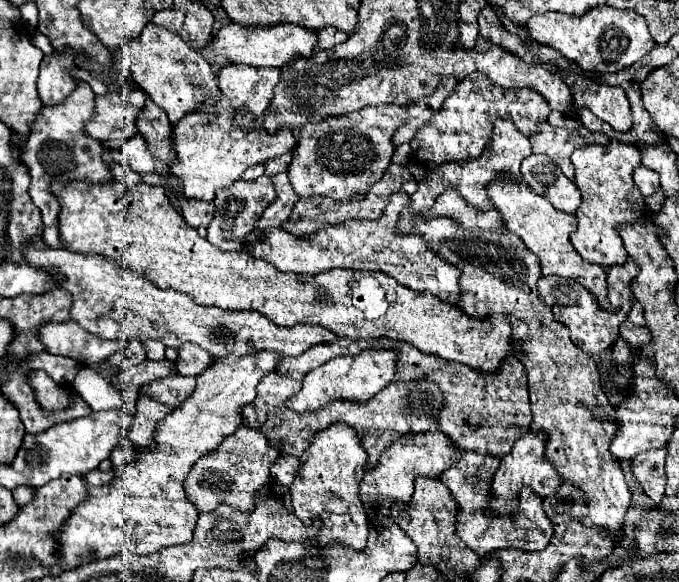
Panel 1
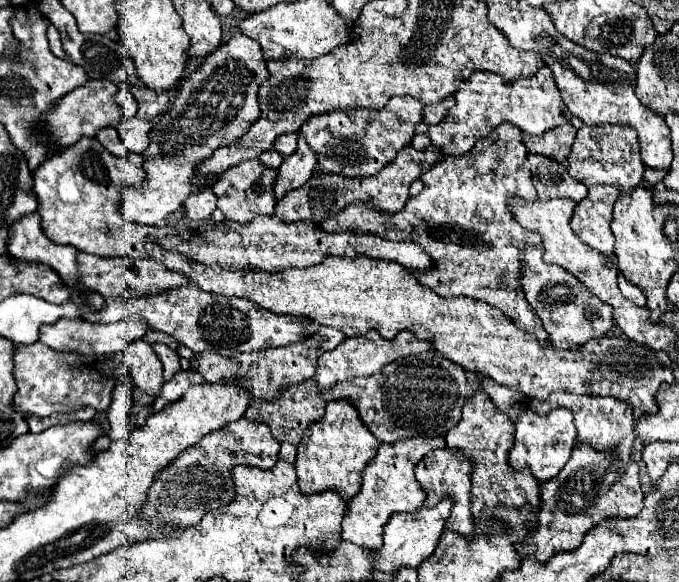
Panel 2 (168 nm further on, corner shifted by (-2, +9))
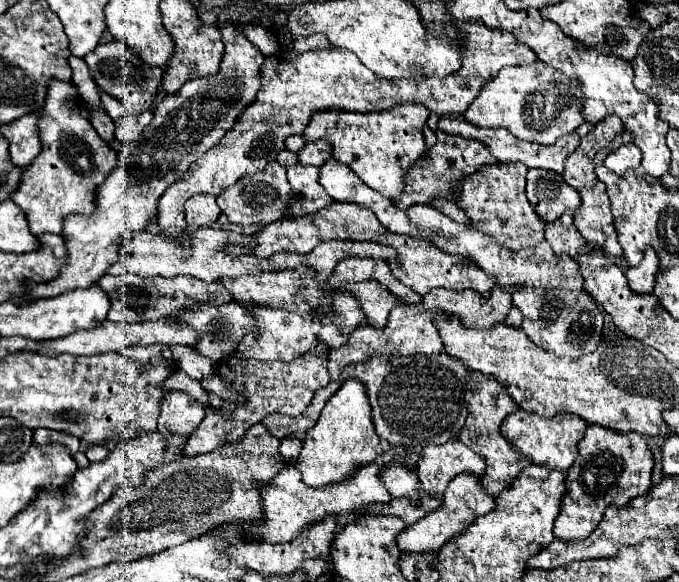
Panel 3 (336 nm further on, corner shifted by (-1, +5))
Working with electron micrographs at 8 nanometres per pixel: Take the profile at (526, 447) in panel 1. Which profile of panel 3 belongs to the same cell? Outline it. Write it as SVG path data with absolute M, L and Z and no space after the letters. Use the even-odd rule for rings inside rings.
M518 409L512 415L508 415L502 423L502 435L508 439L510 447L518 455L532 459L532 463L542 465L550 471L566 471L574 463L576 451L578 451L576 445L582 439L584 431L586 431L586 421L578 415L572 415L572 413L558 413L554 417L540 417L536 413L528 413L524 409Z

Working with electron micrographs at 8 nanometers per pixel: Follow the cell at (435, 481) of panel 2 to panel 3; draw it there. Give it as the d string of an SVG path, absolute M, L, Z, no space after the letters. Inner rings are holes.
M448 441L444 445L428 445L422 449L422 461L418 463L418 479L422 481L422 491L430 497L442 497L446 485L458 475L458 473L474 473L474 475L482 475L484 471L484 459L482 455L470 451L470 447L466 447L464 443L458 443L458 441Z

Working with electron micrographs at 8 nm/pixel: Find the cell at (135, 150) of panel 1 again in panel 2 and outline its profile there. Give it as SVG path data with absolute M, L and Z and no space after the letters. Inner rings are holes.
M125 117L117 126L120 139L123 139L125 147L133 153L141 153L143 149L147 149L149 129L151 129L151 123L139 117Z

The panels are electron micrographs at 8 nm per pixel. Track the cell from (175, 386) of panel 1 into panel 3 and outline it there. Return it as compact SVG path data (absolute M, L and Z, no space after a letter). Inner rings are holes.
M168 391L160 401L160 417L158 417L158 431L164 435L178 433L178 435L192 435L198 423L204 417L204 403L192 401L190 395L184 391Z

